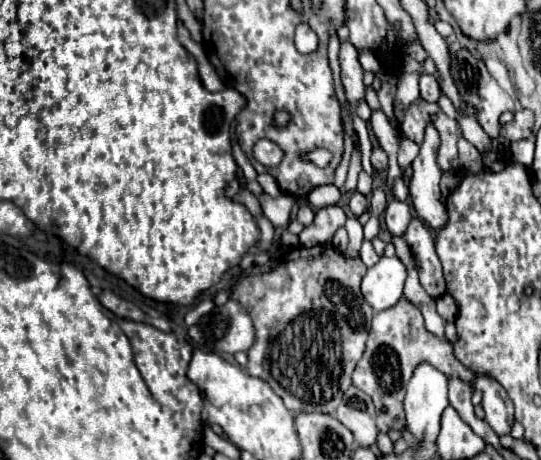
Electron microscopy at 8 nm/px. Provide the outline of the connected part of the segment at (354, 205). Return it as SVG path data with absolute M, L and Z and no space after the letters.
M355 192L355 194L351 196L351 202L349 202L349 208L351 208L353 216L361 216L363 212L367 212L367 208L369 208L369 200L367 200L367 198L363 196L363 194Z

